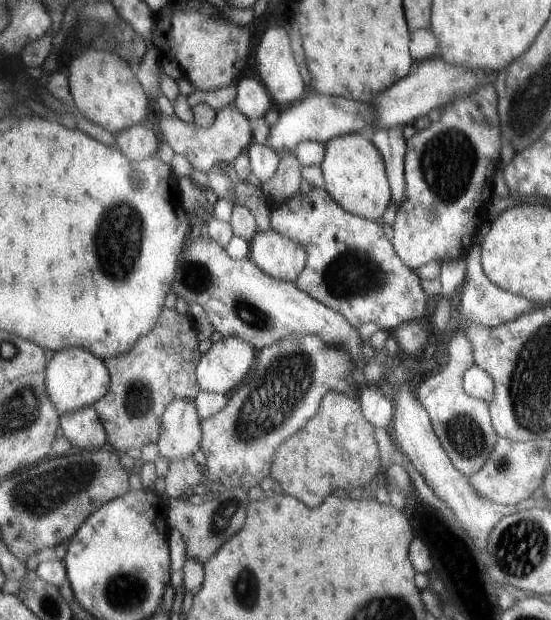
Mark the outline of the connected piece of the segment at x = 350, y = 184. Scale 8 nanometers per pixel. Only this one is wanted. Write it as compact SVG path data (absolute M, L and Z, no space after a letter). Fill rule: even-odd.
M347 134L326 143L326 156L320 165L327 191L343 208L371 221L378 221L389 203L387 173L379 150L370 141L369 134Z

